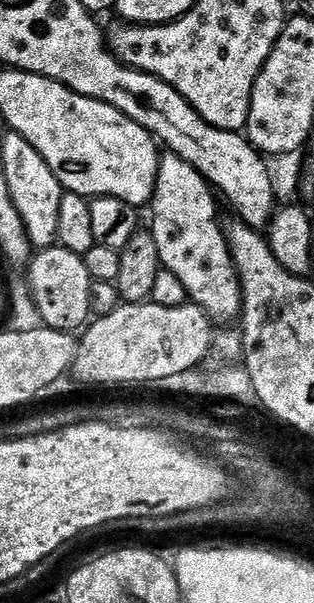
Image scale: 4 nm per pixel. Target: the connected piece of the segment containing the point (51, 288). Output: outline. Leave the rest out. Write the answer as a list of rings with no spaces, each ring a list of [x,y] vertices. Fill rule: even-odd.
[[[60,245],[42,250],[31,258],[30,295],[34,298],[34,307],[45,326],[57,331],[78,333],[91,322],[90,285],[91,277],[81,255],[72,253]]]

